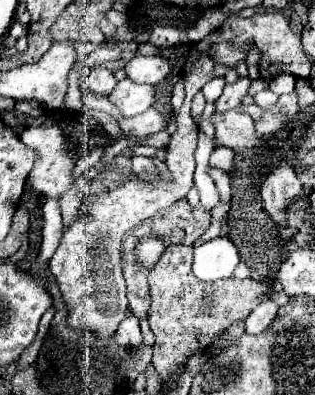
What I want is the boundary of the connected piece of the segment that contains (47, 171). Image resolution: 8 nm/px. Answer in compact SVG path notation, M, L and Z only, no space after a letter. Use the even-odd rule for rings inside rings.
M30 126L30 128L24 128L20 140L40 154L40 160L36 162L34 170L28 176L28 186L34 192L42 194L44 198L62 198L64 194L68 194L76 184L76 178L74 178L76 166L68 150L68 144L62 136L62 130L58 126Z

